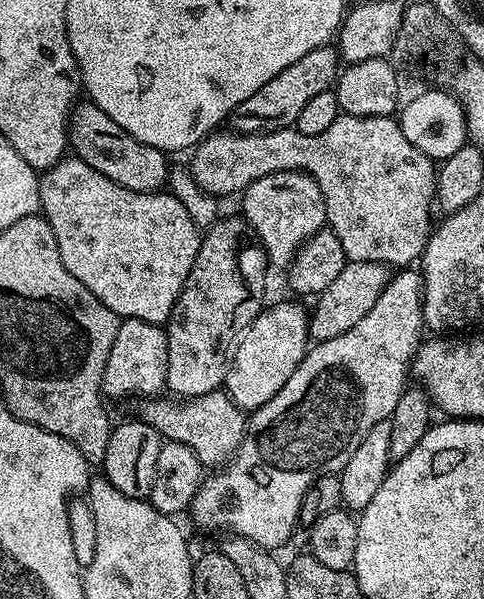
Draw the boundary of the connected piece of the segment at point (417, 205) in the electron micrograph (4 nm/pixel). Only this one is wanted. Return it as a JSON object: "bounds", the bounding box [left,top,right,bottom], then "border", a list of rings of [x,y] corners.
{"bounds":[190,113,438,267],"border":[[[346,113],[336,117],[334,123],[330,123],[330,127],[322,131],[322,135],[302,135],[295,127],[251,133],[224,132],[209,133],[190,153],[192,177],[198,187],[202,187],[213,197],[225,199],[231,193],[243,194],[252,181],[266,175],[282,171],[307,173],[309,177],[315,177],[322,191],[328,216],[327,228],[338,235],[338,243],[342,243],[342,251],[349,261],[408,267],[423,254],[430,232],[428,216],[434,213],[438,165],[422,155],[422,151],[418,151],[418,147],[414,147],[414,143],[410,143],[410,139],[402,135],[402,127],[395,116],[355,117]]]}

